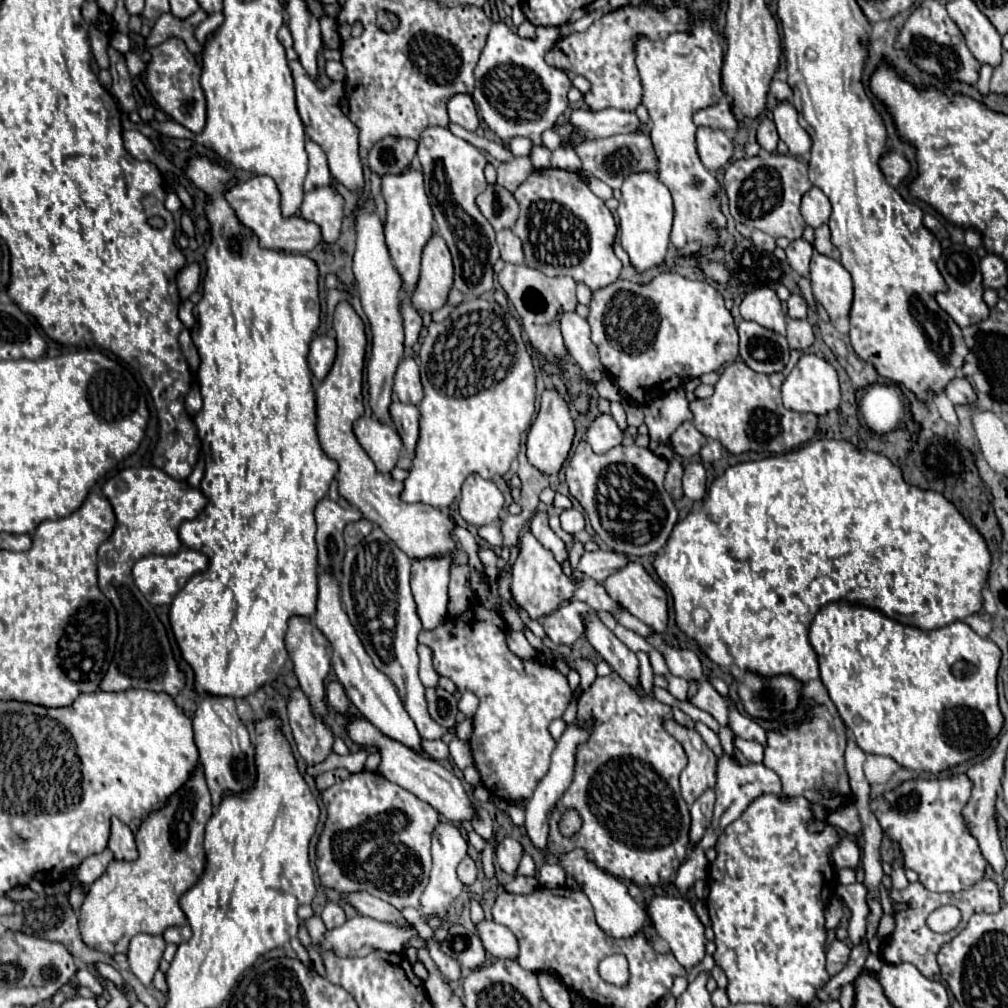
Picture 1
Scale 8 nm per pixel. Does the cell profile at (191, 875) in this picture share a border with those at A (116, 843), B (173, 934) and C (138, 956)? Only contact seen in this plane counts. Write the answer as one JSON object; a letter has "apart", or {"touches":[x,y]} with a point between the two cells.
{"A":{"touches":[137,851]},"B":{"touches":[174,925]},"C":{"touches":[140,933]}}

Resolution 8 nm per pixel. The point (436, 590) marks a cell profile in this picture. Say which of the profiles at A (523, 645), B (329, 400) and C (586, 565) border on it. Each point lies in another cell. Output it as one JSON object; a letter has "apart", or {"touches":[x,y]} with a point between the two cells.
{"A":"apart","B":{"touches":[435,558]},"C":"apart"}

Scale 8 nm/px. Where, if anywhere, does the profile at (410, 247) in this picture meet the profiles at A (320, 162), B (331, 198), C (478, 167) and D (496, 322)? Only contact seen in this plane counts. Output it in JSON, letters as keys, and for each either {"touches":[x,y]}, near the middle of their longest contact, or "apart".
{"A":"apart","B":"apart","C":{"touches":[427,195]},"D":"apart"}

